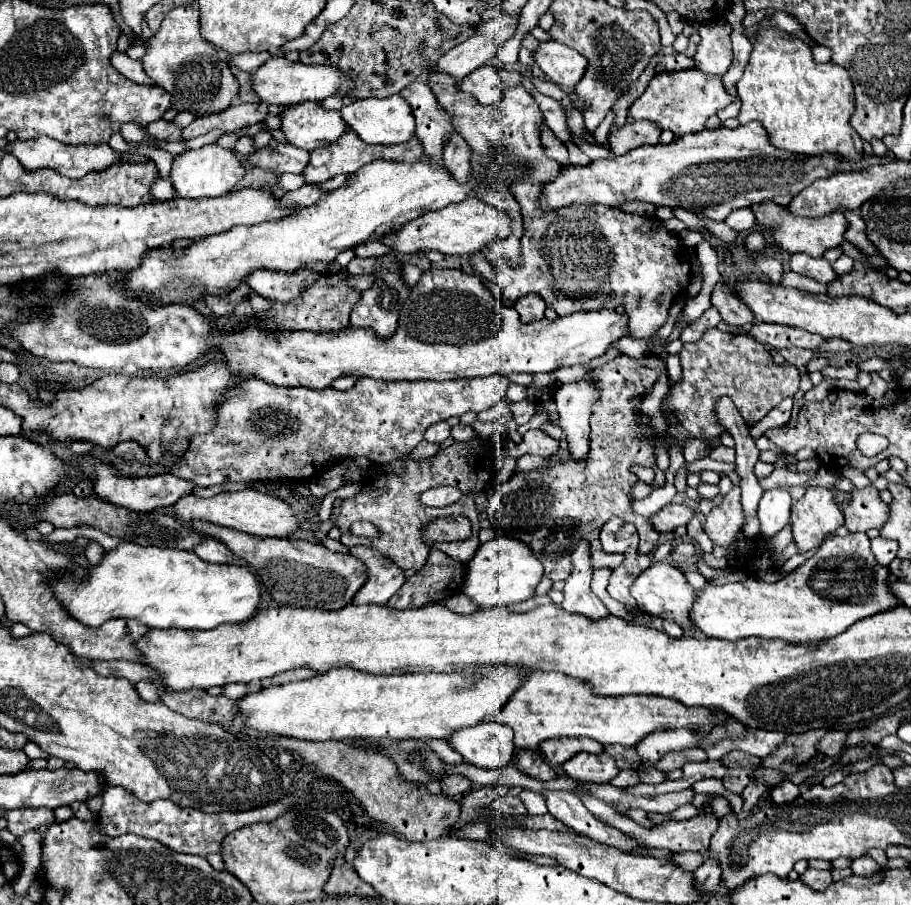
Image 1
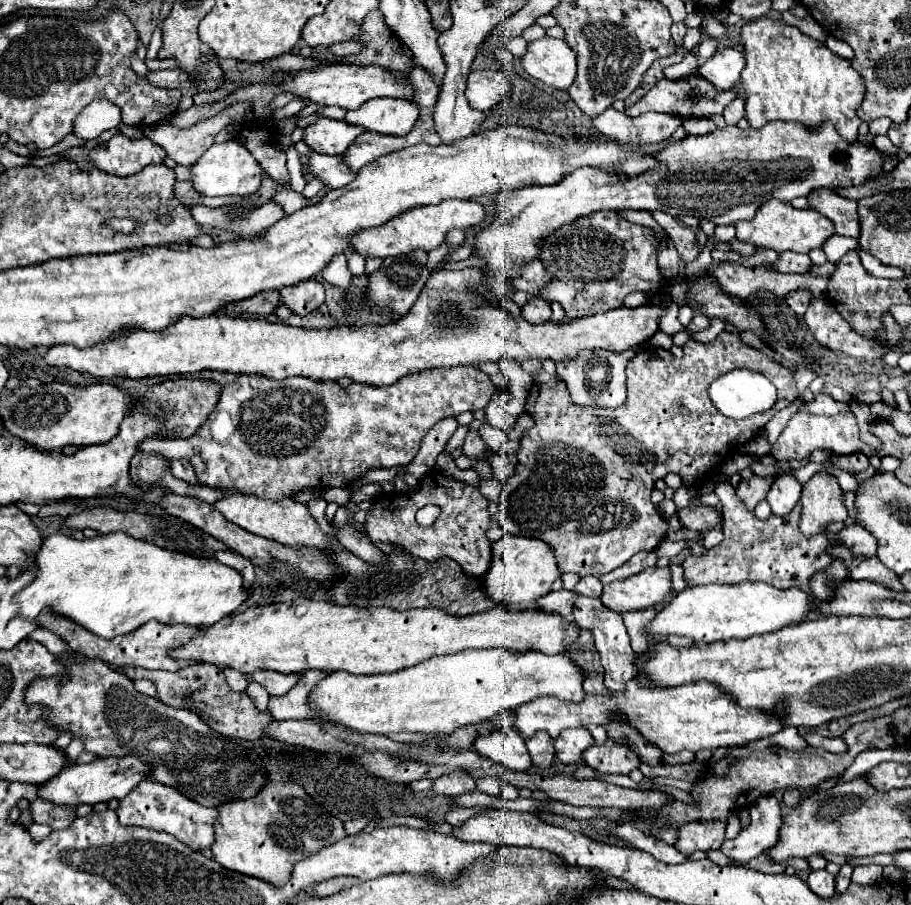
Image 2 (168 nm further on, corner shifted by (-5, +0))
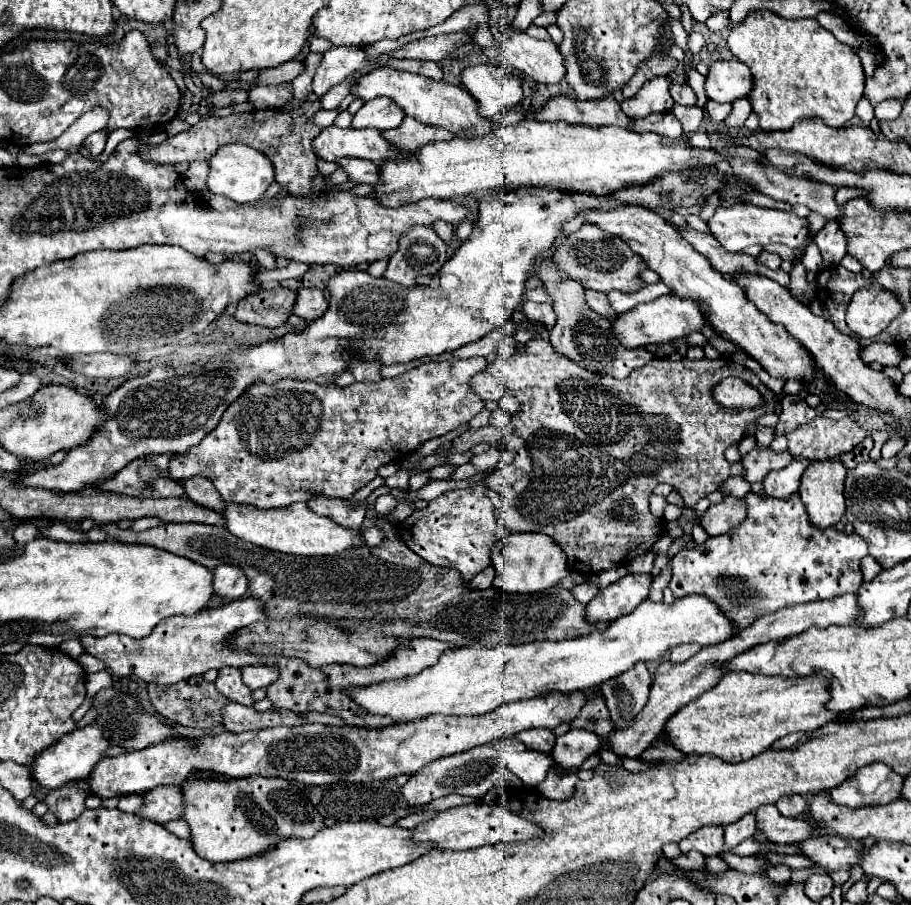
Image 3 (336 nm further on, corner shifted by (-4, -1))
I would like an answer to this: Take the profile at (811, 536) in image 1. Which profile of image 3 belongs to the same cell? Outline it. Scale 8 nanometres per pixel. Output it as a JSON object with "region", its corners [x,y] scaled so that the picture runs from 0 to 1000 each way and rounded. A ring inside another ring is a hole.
{"region":[[[894,509],[885,516],[878,549],[896,585],[915,582],[926,571],[926,527],[929,516],[922,509]]]}

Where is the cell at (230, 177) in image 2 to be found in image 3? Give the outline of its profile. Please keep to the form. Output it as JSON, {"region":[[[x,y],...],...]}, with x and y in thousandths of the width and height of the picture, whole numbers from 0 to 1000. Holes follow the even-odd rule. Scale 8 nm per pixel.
{"region":[[[244,160],[235,169],[235,173],[231,173],[228,182],[231,182],[231,191],[226,198],[228,211],[252,218],[255,222],[259,222],[263,227],[288,220],[290,211],[301,200],[301,185],[299,185],[296,176],[292,171],[288,171],[285,167],[270,162],[270,160]]]}

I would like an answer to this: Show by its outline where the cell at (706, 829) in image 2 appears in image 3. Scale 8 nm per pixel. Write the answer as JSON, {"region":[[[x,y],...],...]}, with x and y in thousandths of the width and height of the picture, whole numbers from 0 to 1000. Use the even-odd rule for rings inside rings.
{"region":[[[788,912],[768,914],[766,918],[751,925],[744,934],[749,943],[755,943],[762,938],[762,940],[768,940],[771,945],[788,945],[795,940],[795,916]]]}

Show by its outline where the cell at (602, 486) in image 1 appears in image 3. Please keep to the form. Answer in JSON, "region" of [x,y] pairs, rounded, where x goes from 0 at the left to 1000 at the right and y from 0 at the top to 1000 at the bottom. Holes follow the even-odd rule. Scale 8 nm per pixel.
{"region":[[[584,375],[577,379],[577,388],[566,388],[560,397],[547,397],[542,403],[536,403],[536,408],[518,417],[516,425],[530,443],[546,444],[553,436],[564,436],[573,448],[571,454],[562,459],[551,483],[555,498],[564,505],[562,512],[531,529],[531,534],[547,543],[558,556],[551,571],[553,582],[560,589],[604,591],[621,611],[625,629],[641,635],[661,633],[716,607],[728,590],[727,573],[718,571],[711,562],[711,549],[722,534],[738,536],[749,547],[751,559],[762,561],[771,549],[786,543],[797,527],[814,525],[814,512],[801,514],[795,507],[795,498],[814,487],[828,463],[850,456],[854,448],[852,434],[843,430],[828,410],[799,394],[784,399],[775,394],[768,399],[718,394],[707,406],[696,408],[687,419],[676,421],[634,406],[619,392],[613,392],[597,375]],[[801,414],[814,417],[821,423],[834,423],[834,434],[841,443],[839,450],[830,454],[797,454],[786,448],[782,425]]]}

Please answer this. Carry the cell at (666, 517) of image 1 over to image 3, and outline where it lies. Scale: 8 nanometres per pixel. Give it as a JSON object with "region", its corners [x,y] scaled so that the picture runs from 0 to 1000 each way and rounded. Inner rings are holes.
{"region":[[[795,549],[793,556],[779,558],[768,571],[768,580],[777,591],[793,591],[819,571],[819,558],[810,549]]]}

